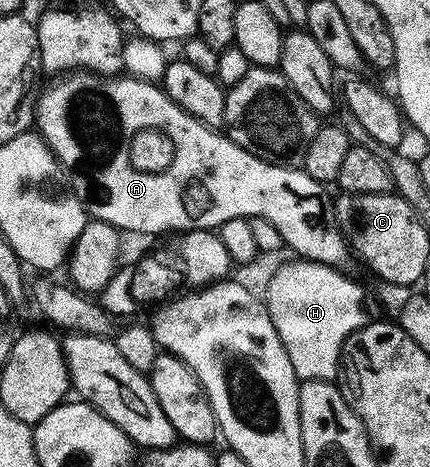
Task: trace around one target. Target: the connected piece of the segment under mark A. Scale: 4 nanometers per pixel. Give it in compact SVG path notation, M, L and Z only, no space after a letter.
M71 72L63 75L55 82L51 88L41 89L38 106L36 109L36 131L45 140L46 145L53 150L54 156L63 169L74 175L74 180L78 183L77 191L84 197L88 205L88 212L93 219L103 220L121 230L123 233L143 232L146 236L154 236L157 232L186 232L189 228L210 228L206 230L217 230L224 222L229 220L244 220L251 216L268 218L276 230L280 230L280 238L287 249L291 248L295 257L303 260L311 260L317 264L326 264L329 268L341 269L342 264L346 264L352 257L352 249L344 239L341 231L337 227L322 224L328 216L328 200L326 204L327 189L316 178L312 178L298 166L287 166L284 164L269 164L260 158L256 158L248 150L240 147L236 141L231 140L229 135L223 134L219 129L210 128L207 124L200 123L196 118L189 116L168 94L162 91L157 83L149 84L146 80L137 80L134 74L122 74L117 76L103 76L97 72Z

